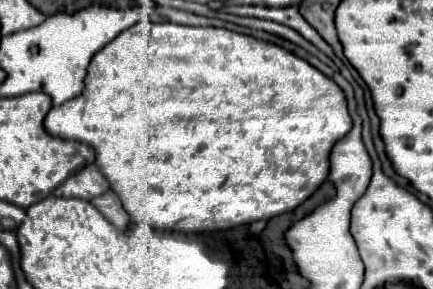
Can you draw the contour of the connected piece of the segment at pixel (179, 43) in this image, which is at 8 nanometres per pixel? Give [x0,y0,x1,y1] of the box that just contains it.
[45,19,351,233]

